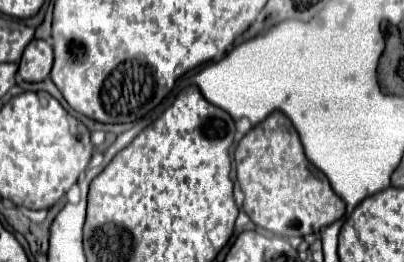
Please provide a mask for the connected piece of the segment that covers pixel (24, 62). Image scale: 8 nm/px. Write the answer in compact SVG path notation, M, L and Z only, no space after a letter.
M31 40L19 62L19 74L25 82L41 82L49 76L53 64L51 44L45 40Z

